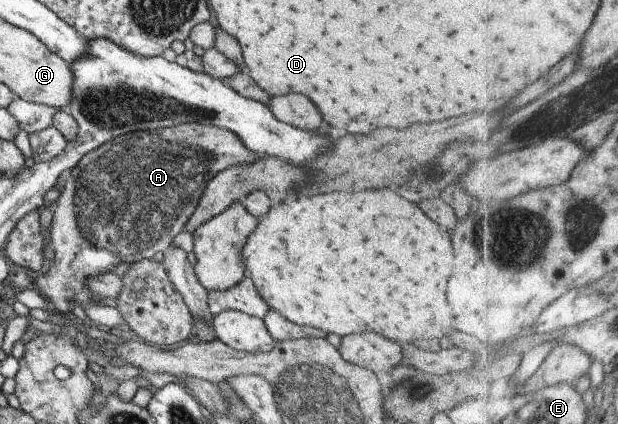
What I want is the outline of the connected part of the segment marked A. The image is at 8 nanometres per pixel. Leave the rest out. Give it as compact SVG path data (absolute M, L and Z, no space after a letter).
M198 123L123 134L88 151L68 171L63 191L52 205L49 245L54 260L38 273L36 291L43 291L59 311L67 309L71 301L87 305L99 300L85 287L85 278L111 272L121 261L129 264L165 252L193 213L206 183L224 169L251 165L256 155L229 130Z

